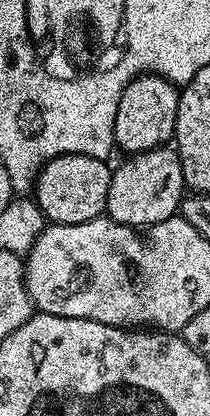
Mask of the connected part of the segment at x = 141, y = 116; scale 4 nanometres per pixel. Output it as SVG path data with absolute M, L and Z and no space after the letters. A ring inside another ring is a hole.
M143 74L135 76L128 86L124 86L124 94L120 94L120 106L116 106L114 123L114 142L119 153L147 152L173 141L179 89L176 84L174 88L173 82L166 78L162 74Z

